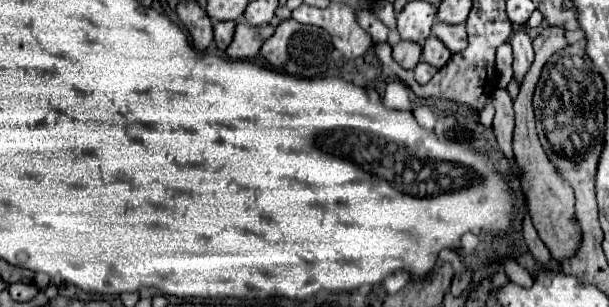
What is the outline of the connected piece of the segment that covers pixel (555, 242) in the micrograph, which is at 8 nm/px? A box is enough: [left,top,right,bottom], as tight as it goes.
[513,26,581,266]

